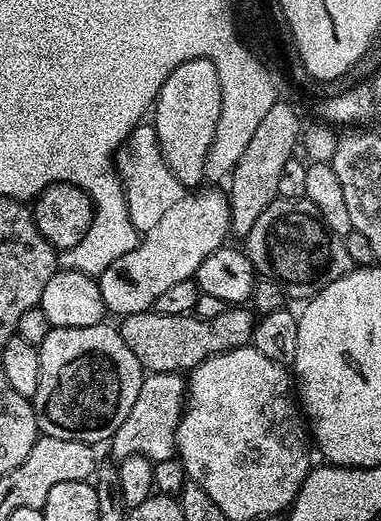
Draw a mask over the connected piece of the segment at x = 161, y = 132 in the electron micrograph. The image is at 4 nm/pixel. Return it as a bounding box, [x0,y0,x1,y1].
[153,55,223,188]

